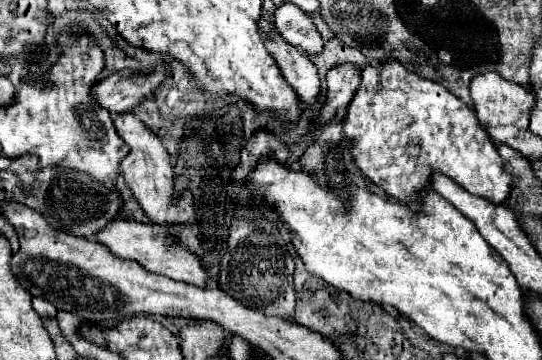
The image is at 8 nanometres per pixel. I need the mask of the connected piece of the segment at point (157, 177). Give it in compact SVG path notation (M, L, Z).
M126 112L120 114L114 120L118 136L130 146L130 154L122 160L120 170L124 176L126 186L132 190L134 198L154 224L166 224L166 226L176 226L176 228L186 228L192 226L196 220L196 206L194 206L194 196L186 188L182 190L180 198L174 198L174 166L170 160L170 154L166 152L164 144L160 142L158 136L154 136L134 114Z

